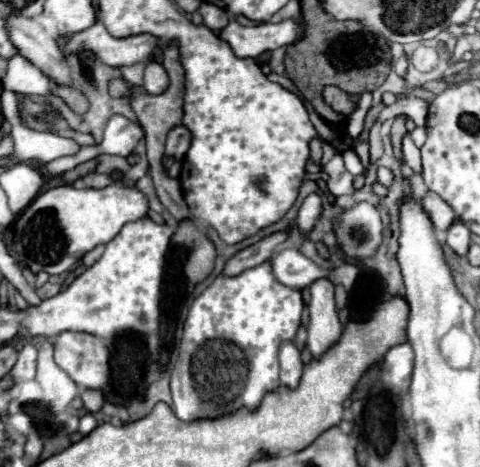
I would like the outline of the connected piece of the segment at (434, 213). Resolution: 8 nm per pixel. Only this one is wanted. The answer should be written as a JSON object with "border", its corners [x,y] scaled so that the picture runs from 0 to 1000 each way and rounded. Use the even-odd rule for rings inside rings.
{"border":[[[892,409],[888,422],[879,426],[879,443],[896,456],[896,469],[900,469],[904,486],[917,490],[917,495],[929,495],[954,469],[946,448],[900,409]]]}

